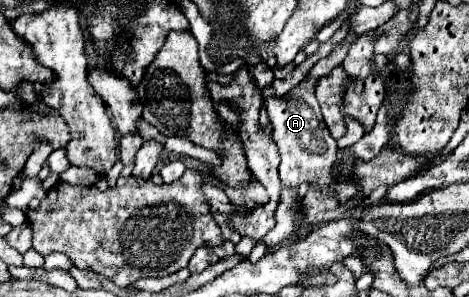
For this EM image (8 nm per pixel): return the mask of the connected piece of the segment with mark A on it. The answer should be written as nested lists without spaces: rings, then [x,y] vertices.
[[[308,73],[304,81],[300,81],[290,93],[288,101],[278,99],[272,87],[262,91],[264,105],[272,125],[272,137],[280,149],[280,181],[284,187],[298,187],[300,183],[316,183],[320,187],[330,185],[330,169],[336,163],[336,139],[330,135],[328,127],[324,125],[314,87],[316,87],[316,73]]]

